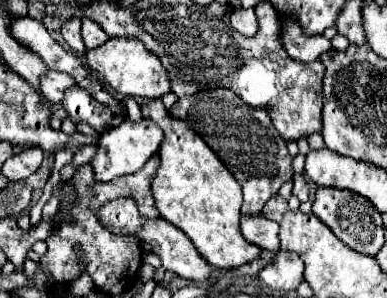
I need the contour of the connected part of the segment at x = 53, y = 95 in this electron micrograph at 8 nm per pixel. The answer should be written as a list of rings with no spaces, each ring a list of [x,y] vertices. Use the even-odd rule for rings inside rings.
[[[47,70],[47,74],[41,78],[41,92],[53,104],[61,102],[63,100],[63,92],[67,88],[71,88],[71,86],[75,86],[75,80],[65,72]]]

